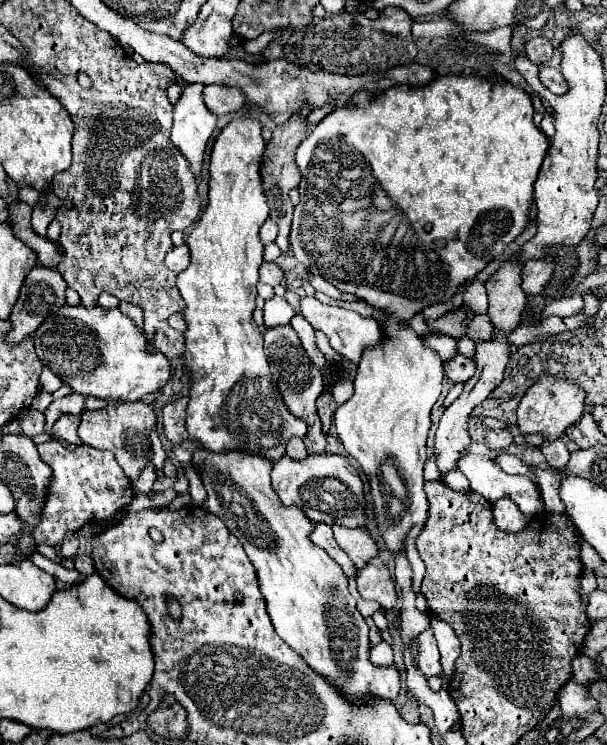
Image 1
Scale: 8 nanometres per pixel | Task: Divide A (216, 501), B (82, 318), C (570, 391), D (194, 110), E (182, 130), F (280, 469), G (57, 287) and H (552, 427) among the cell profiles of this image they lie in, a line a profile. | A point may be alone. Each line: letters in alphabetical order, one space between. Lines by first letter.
A
B
C H
D E
F
G

